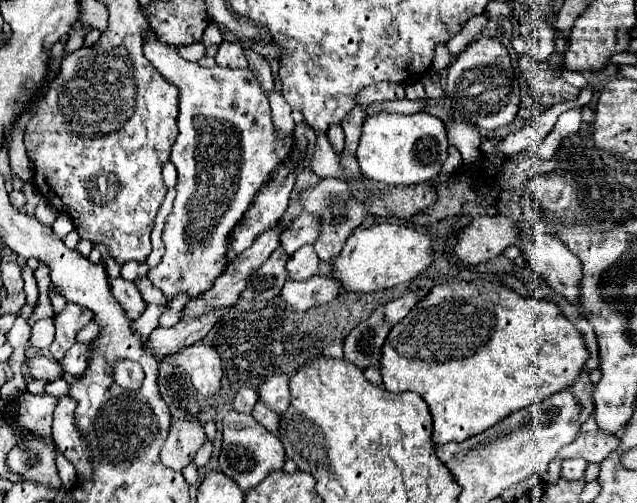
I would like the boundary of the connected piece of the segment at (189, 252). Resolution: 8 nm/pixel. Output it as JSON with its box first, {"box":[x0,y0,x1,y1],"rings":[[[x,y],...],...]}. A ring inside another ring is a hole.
{"box":[143,30,291,298],"rings":[[[153,30],[143,32],[143,52],[157,72],[179,88],[179,136],[171,152],[171,162],[179,172],[177,196],[163,228],[167,250],[161,264],[149,270],[149,280],[169,298],[181,290],[195,298],[225,270],[221,260],[233,226],[269,174],[291,154],[291,140],[277,138],[269,100],[249,68],[201,68],[181,58],[177,48],[163,44]]]}

